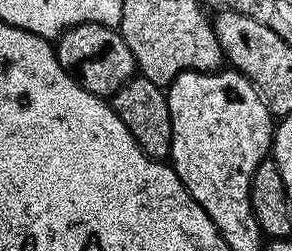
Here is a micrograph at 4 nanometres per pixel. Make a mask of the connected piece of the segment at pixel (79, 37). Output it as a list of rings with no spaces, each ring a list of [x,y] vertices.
[[[88,22],[87,24],[72,26],[70,30],[62,30],[60,38],[56,39],[55,49],[61,67],[72,72],[81,86],[87,88],[87,92],[97,94],[104,99],[112,96],[119,87],[130,82],[138,73],[137,61],[135,56],[131,56],[131,48],[127,48],[121,33],[112,26]]]

